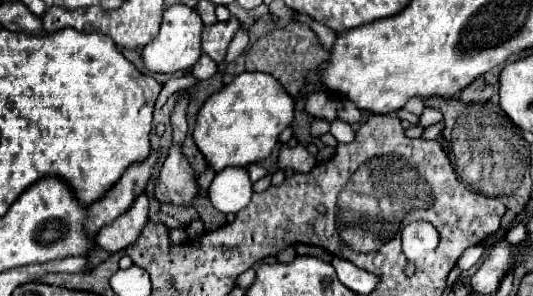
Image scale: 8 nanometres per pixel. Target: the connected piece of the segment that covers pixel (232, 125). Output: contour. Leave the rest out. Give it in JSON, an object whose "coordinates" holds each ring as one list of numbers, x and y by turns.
{"coordinates":[[244,72,204,102,198,112,192,138,214,172,228,166,246,168,270,156,280,132,290,126,292,118,294,100,282,84,276,82,276,78,264,72]]}

